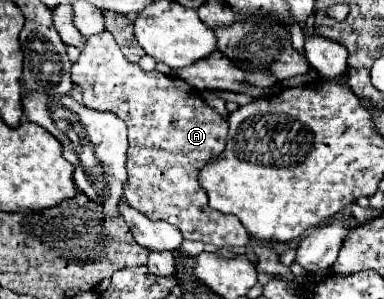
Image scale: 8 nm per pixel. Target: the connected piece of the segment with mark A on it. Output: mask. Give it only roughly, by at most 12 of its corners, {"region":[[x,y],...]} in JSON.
{"region":[[109,31],[71,67],[129,127],[125,199],[185,239],[243,247],[199,171],[227,119],[183,79],[143,71]]}

